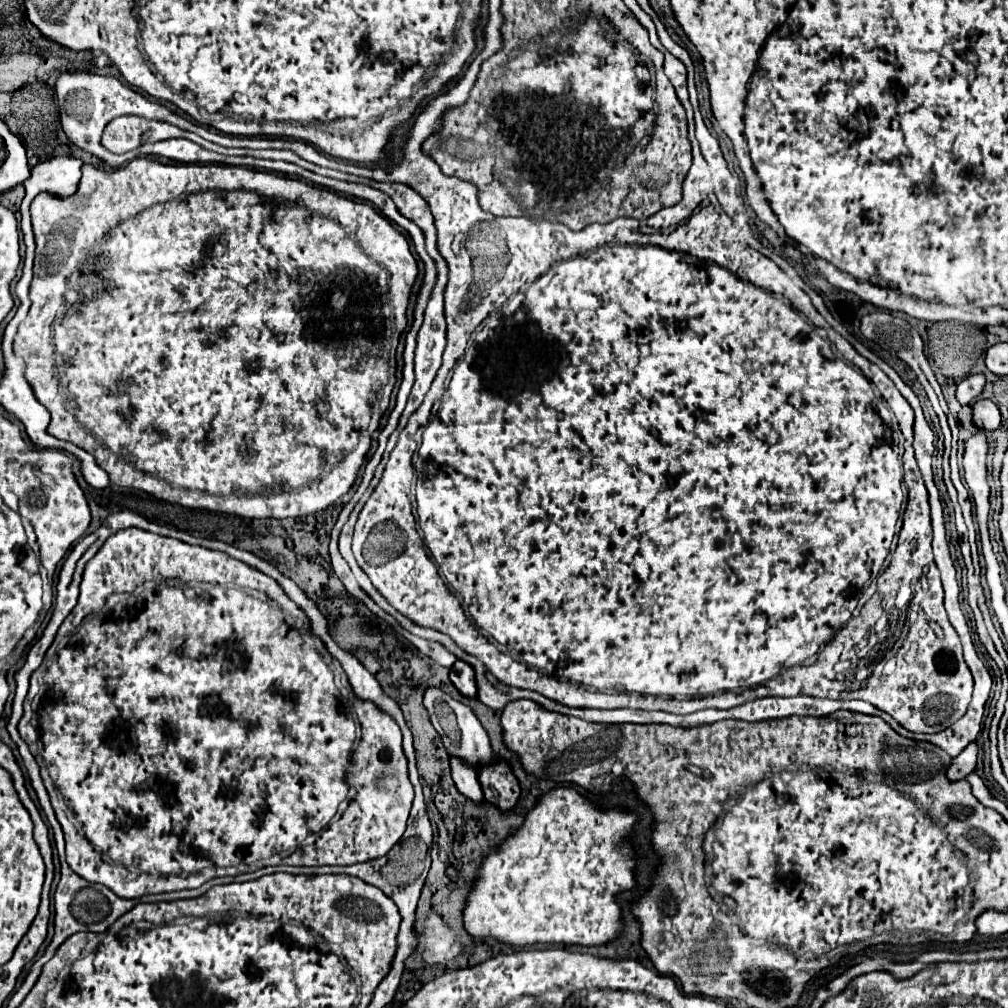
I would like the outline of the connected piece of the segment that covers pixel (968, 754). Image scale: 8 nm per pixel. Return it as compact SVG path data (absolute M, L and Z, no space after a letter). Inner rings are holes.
M970 743L958 757L954 757L950 769L948 769L948 779L958 781L970 775L976 769L976 759L978 759L978 749L976 743Z

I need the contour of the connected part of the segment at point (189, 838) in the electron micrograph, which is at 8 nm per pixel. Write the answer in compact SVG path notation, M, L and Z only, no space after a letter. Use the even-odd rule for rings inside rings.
M124 529L124 531L120 531L120 533L114 533L114 535L110 535L108 539L106 539L106 543L102 545L102 549L86 563L86 569L84 569L84 575L82 575L82 585L80 585L80 597L78 597L78 605L76 605L76 609L74 609L74 613L80 613L80 615L94 615L94 613L98 613L96 617L92 617L92 619L88 619L88 621L84 621L82 625L80 625L80 629L78 629L78 633L68 641L68 645L64 647L64 649L60 649L58 651L58 655L56 655L56 659L54 659L54 663L48 667L48 671L46 671L46 675L44 675L44 685L42 685L42 691L40 691L40 707L38 707L38 728L32 723L32 713L26 709L26 713L24 713L24 717L20 719L18 724L18 731L21 736L25 736L25 741L27 743L36 743L36 735L40 733L40 739L38 741L42 741L42 745L40 745L40 755L36 755L35 759L40 766L40 773L46 789L48 789L48 794L50 798L52 797L52 807L54 807L54 811L56 811L57 820L60 823L64 838L65 838L65 851L66 851L66 861L68 861L68 865L72 867L72 871L76 871L80 877L84 877L86 881L92 881L92 883L104 883L108 889L112 889L118 897L124 897L124 899L138 899L138 897L142 897L142 895L148 894L159 894L166 893L172 891L180 891L184 889L194 889L194 887L198 887L196 883L206 883L206 881L210 881L210 879L214 879L214 877L224 877L224 875L232 875L235 876L236 873L245 873L256 871L258 868L266 867L266 866L274 866L279 865L279 858L273 858L272 855L276 855L276 853L292 853L292 851L296 851L298 847L302 847L302 845L306 845L306 839L308 837L312 837L312 835L320 834L320 831L330 823L330 819L336 815L336 811L338 811L338 805L346 799L346 795L348 795L349 789L354 788L356 795L352 797L352 801L350 801L350 805L348 805L348 809L344 811L344 815L336 821L336 823L332 823L332 825L328 825L328 829L324 829L322 831L322 835L314 841L314 845L310 845L306 851L308 851L308 855L304 857L304 861L302 863L306 863L306 865L352 865L352 863L364 863L364 861L372 861L372 859L378 859L378 857L384 857L390 849L392 849L392 845L396 845L398 841L400 841L400 837L402 837L402 833L404 833L404 829L406 829L406 821L408 821L408 813L410 813L410 807L412 807L412 799L414 799L414 789L412 789L412 783L410 783L410 779L408 779L408 761L406 761L406 757L404 757L404 751L402 751L402 733L400 733L400 729L398 729L398 725L392 721L392 717L390 715L386 715L386 713L380 713L378 711L378 707L374 705L374 703L370 703L370 701L358 701L358 699L352 690L350 691L349 697L345 699L345 703L352 704L354 706L354 711L356 711L356 715L358 715L358 721L362 721L362 741L358 743L358 749L352 750L352 745L354 745L354 729L356 729L356 725L354 725L354 721L350 719L350 715L348 715L348 711L344 711L344 707L340 705L340 699L338 699L338 689L336 689L336 685L334 685L334 675L332 675L332 671L328 669L328 665L322 661L322 657L312 649L312 647L308 647L304 641L302 641L302 637L298 635L298 631L296 629L292 629L288 623L286 623L286 615L282 613L280 610L289 611L288 613L294 617L303 616L303 611L296 605L296 603L292 603L288 597L286 597L286 593L282 591L282 587L278 587L278 583L276 581L270 581L270 577L268 575L264 575L264 573L260 573L260 571L256 571L256 569L252 569L252 567L248 567L246 563L242 563L242 561L236 561L236 559L232 559L232 557L228 557L226 553L220 553L220 551L210 551L210 549L204 549L204 547L196 547L196 545L188 545L188 543L182 543L182 541L178 541L178 539L168 539L168 537L162 537L162 535L154 535L154 533L148 533L148 531L142 531L142 529ZM116 593L126 593L128 597L130 597L130 593L134 599L130 601L124 601L124 603L120 603L120 605L116 605L110 613L100 613L102 611L102 607L106 605L106 601L108 601L108 597L110 595L116 595ZM200 741L206 741L206 745L202 745L202 753L198 753L198 749L200 749ZM70 809L72 809L72 813L74 813L74 817L76 817L76 821L80 823L80 827L82 827L82 831L84 831L83 835L75 829L72 825L72 813L70 813ZM174 851L180 851L182 855L184 855L184 859L180 859L180 857L174 857Z

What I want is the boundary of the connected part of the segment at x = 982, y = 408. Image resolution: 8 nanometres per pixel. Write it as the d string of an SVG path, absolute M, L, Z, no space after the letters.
M982 399L974 403L974 423L976 427L984 429L984 431L994 431L1000 427L1000 411L996 407L996 403Z

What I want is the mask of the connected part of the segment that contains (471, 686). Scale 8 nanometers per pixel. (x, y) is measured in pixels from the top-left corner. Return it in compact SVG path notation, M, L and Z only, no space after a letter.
M456 661L450 671L450 681L464 697L476 697L478 689L476 689L476 679L474 679L474 669L468 663Z

